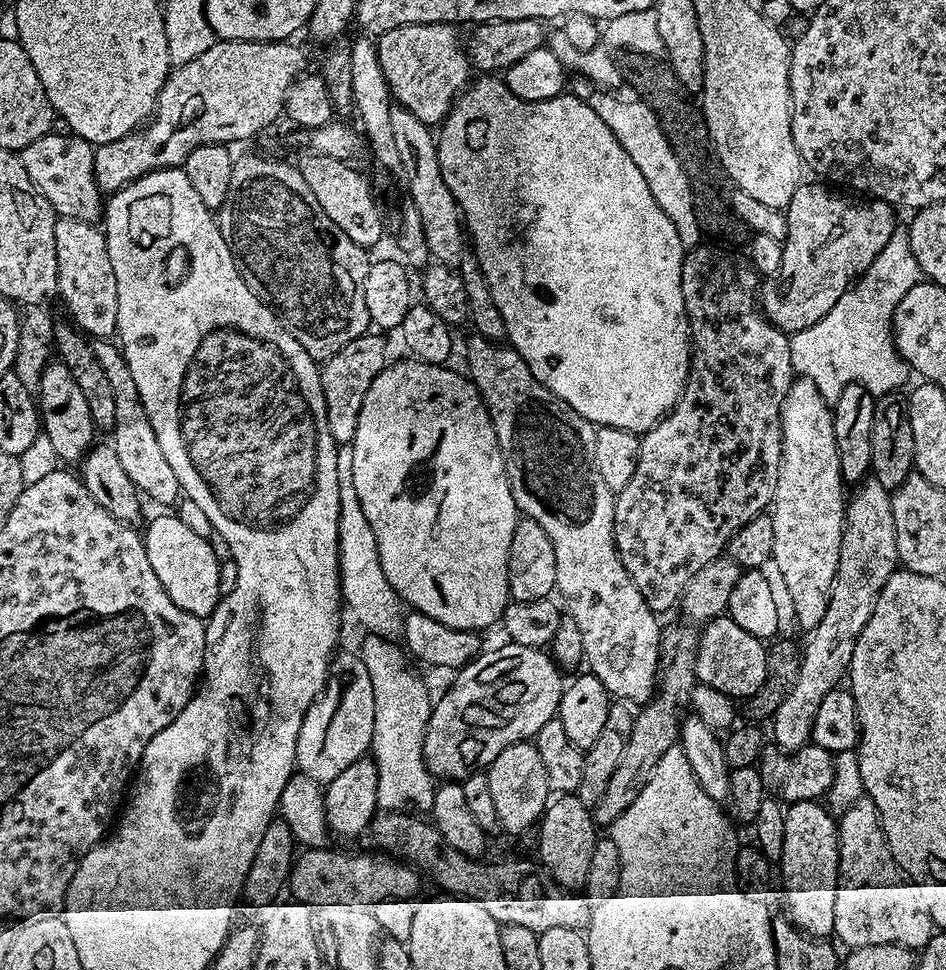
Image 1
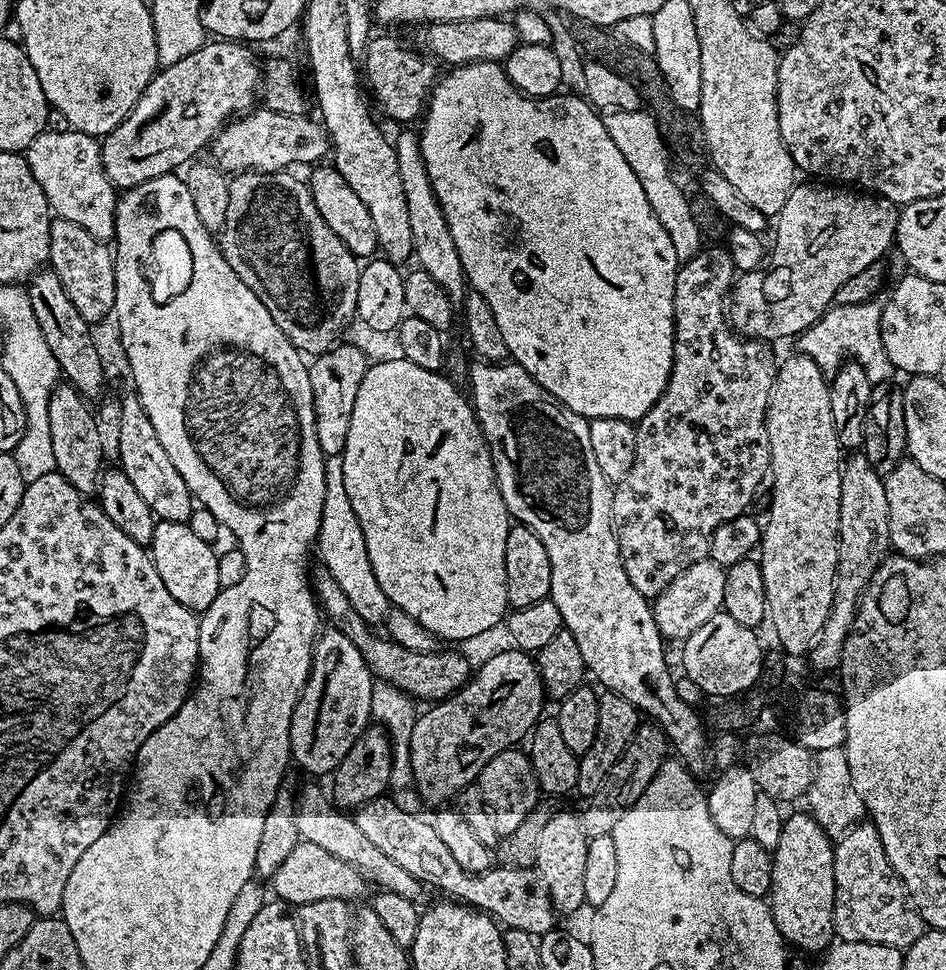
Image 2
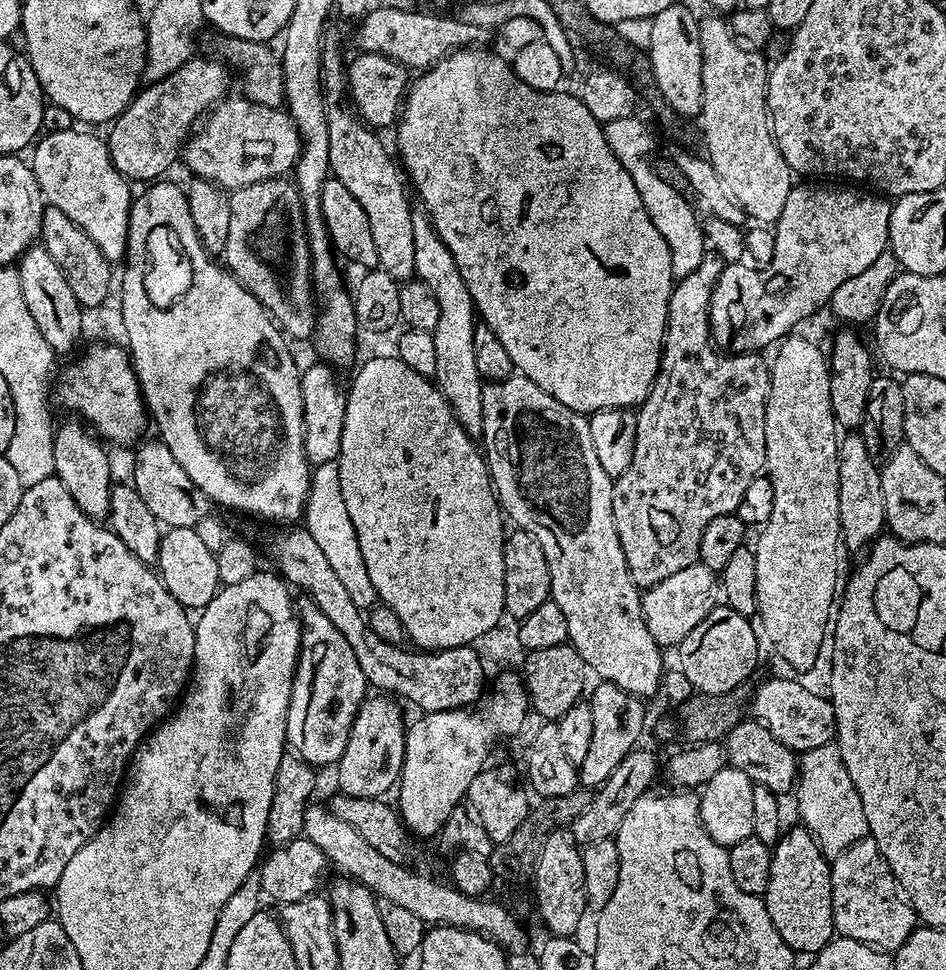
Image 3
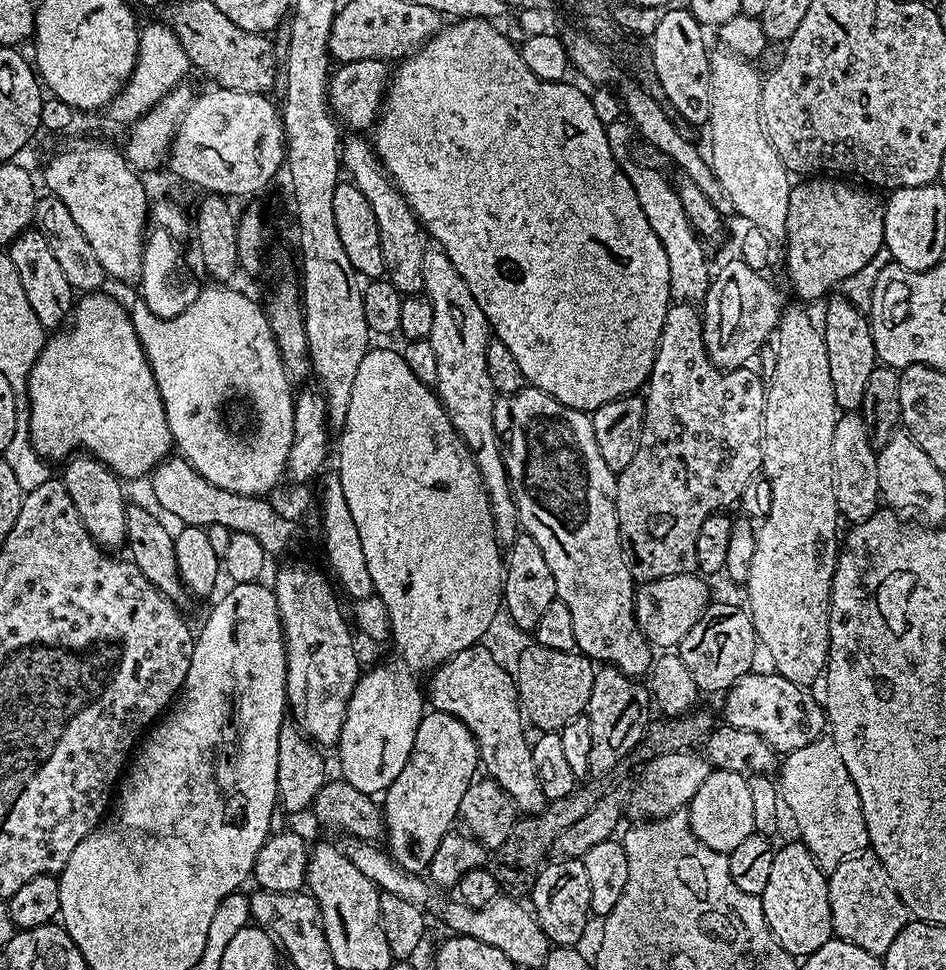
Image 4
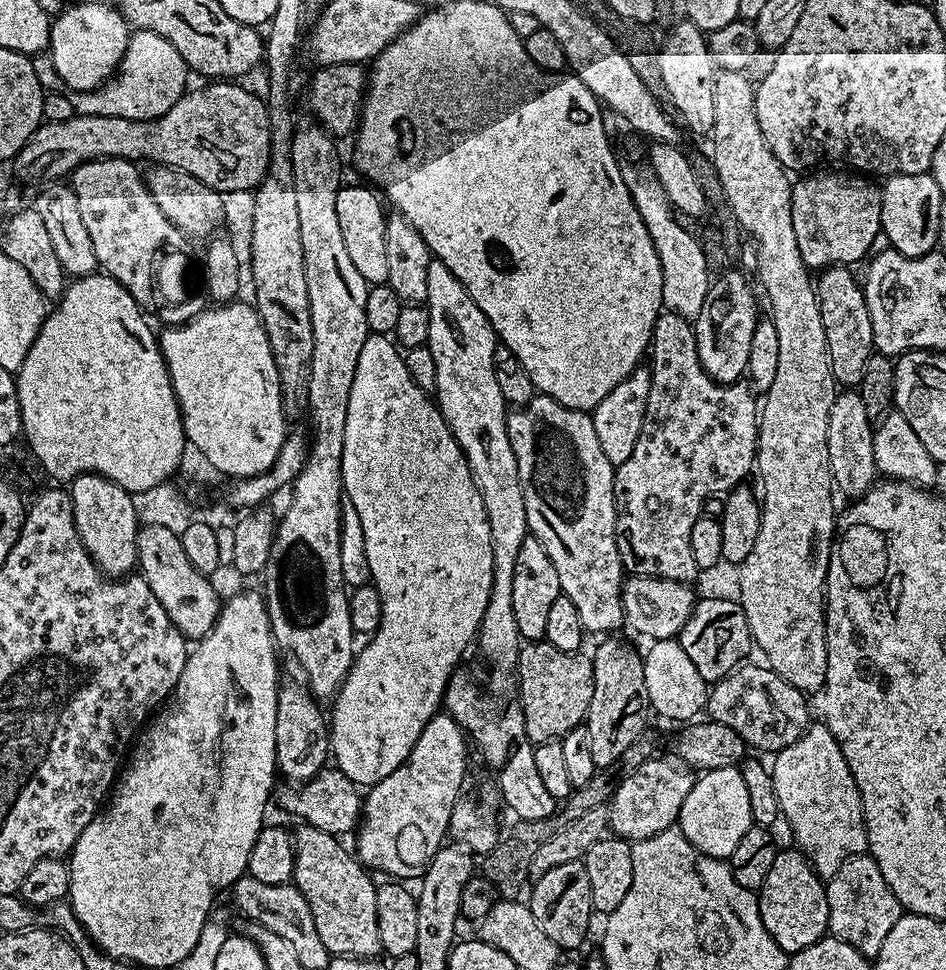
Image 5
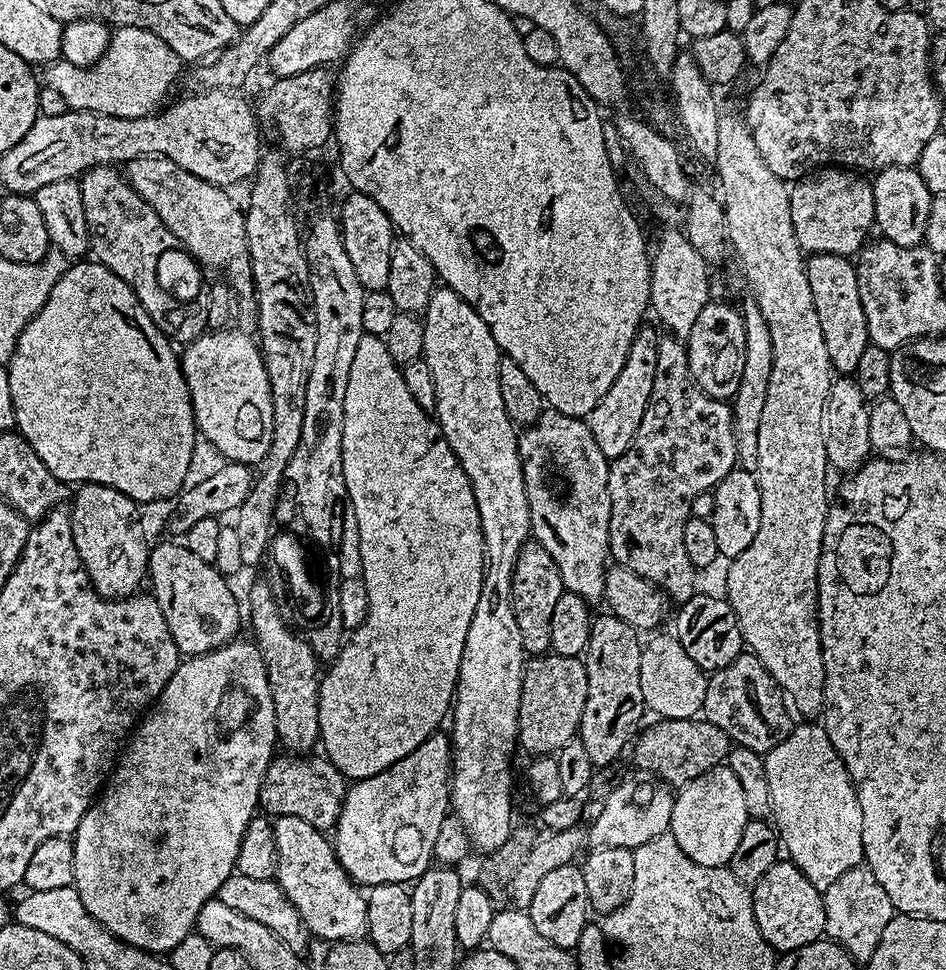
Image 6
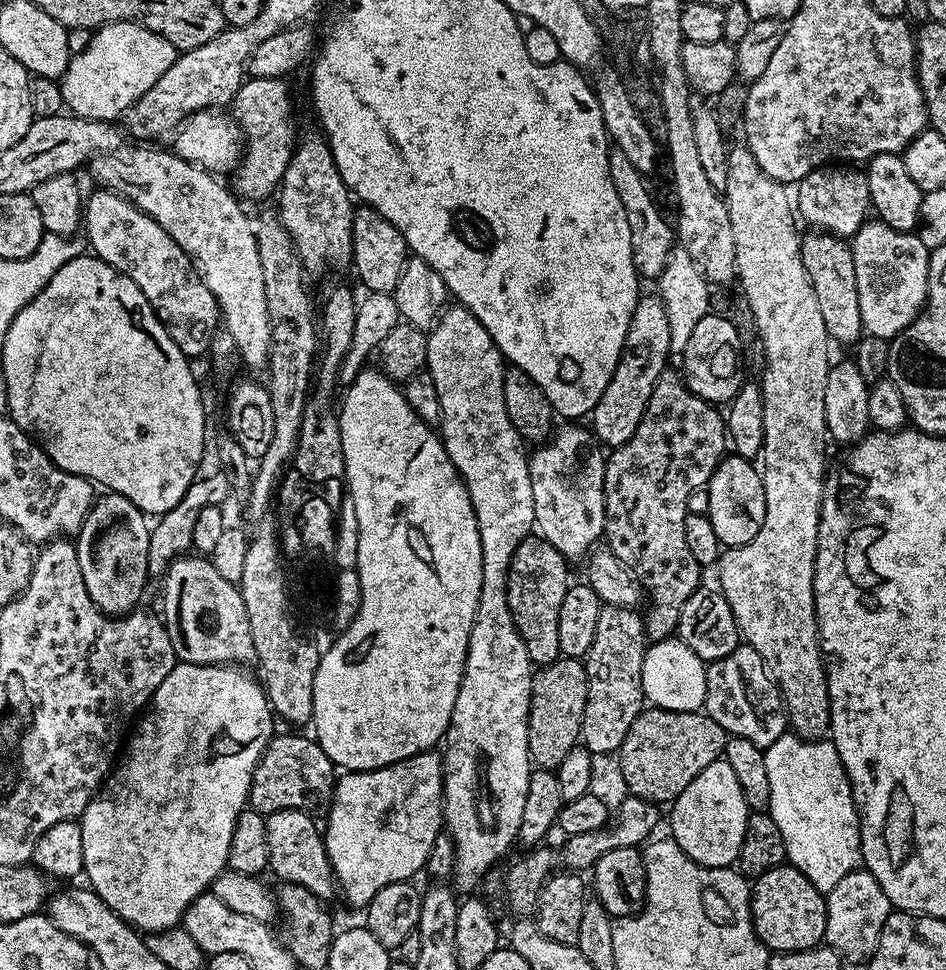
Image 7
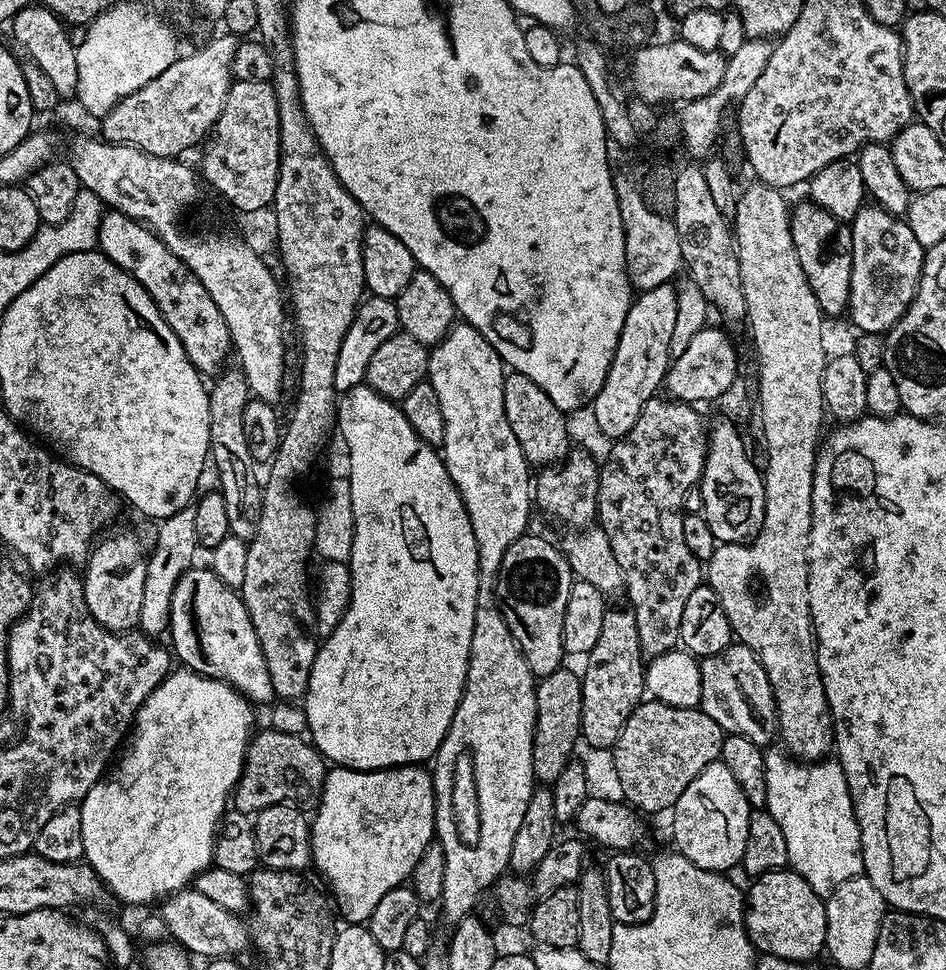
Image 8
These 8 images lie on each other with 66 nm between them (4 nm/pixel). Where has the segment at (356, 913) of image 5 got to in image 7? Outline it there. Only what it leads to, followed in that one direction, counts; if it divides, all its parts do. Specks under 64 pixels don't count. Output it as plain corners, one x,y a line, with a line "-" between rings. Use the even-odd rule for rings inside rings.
278,810
266,817
266,842
270,846
268,866
271,875
277,876
277,881
285,884
297,884
310,890
322,901
331,901
332,895
337,895
336,877
332,875
332,867
326,854
324,837
321,829
311,820
307,811

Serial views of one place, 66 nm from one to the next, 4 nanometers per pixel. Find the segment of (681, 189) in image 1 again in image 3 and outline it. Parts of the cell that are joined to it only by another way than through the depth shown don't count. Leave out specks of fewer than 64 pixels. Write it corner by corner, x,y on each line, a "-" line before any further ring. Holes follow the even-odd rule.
627,114
605,123
603,130
610,150
614,150
618,162
628,171
630,178
634,178
634,186
638,186
638,194
642,198
642,206
646,206
646,214
650,214
650,222
654,222
654,226
658,226
658,234
666,238
673,277
679,278
698,270
706,255
701,217
696,217
693,201
687,195
684,197
666,177
660,176
659,170
648,161
656,148
656,136
648,129
647,122

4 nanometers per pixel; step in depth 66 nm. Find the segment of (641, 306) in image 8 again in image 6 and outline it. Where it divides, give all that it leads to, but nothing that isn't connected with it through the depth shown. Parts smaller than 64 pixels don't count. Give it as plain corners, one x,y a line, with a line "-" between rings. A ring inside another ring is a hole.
641,327
640,333
630,346
630,354
626,356
622,374
614,378
614,386
606,390
602,402
598,402
598,406
594,406
592,413
586,417
588,428
594,434
594,442
598,442
598,450
602,450
609,462
630,450
632,439
634,434
638,434
638,426
642,426
642,414
646,414
646,406
654,390
654,370
658,367
660,336
648,327

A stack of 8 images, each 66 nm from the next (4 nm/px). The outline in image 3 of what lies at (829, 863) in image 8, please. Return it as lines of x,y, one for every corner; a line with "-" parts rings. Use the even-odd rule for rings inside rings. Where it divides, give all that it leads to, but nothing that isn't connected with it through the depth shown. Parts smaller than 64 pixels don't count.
835,743
814,746
814,750
799,753
795,796
796,808
800,811
799,823
808,829
808,833
816,840
816,845
824,851
825,856
840,856
850,846
854,846
854,842
868,836
862,798
858,798
858,790
854,790
854,782
850,782
846,762
842,762
842,754

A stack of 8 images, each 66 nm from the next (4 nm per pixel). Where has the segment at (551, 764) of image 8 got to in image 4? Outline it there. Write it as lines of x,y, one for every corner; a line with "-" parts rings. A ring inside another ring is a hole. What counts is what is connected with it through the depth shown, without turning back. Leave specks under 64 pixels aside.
528,642
521,652
515,674
519,703
527,723
540,732
559,732
572,719
585,715
595,677
593,661
583,652
550,650
550,646

